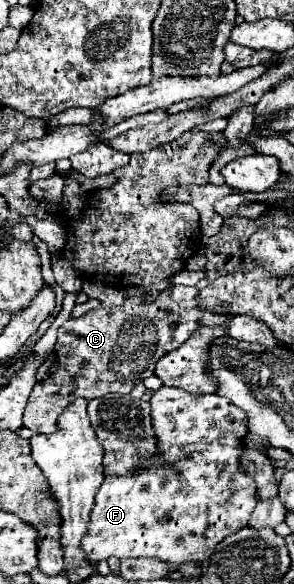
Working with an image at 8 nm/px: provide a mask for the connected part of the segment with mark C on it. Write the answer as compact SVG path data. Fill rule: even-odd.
M172 286L162 292L152 290L144 296L126 298L122 306L104 306L64 322L58 328L58 342L54 348L56 372L46 380L36 382L24 410L24 428L52 434L58 430L58 416L74 396L92 400L108 392L128 394L138 382L154 374L154 366L164 354L182 346L202 326L224 326L226 334L232 338L278 346L276 338L262 322L250 320L248 316L226 316L200 310L196 294L198 288L194 286Z

